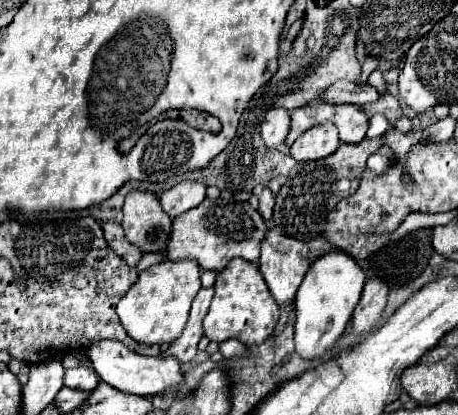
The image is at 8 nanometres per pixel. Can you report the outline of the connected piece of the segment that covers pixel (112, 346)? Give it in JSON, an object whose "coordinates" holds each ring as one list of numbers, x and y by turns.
{"coordinates":[[116,339,92,341,86,347,86,355,94,363,94,369,100,375,100,379,106,381,110,387,122,391,122,393,152,397,152,395,162,393,168,387,176,387,178,383,182,383,180,363,174,357,162,357,162,355,142,357,140,353,134,353,122,341,116,341]]}

